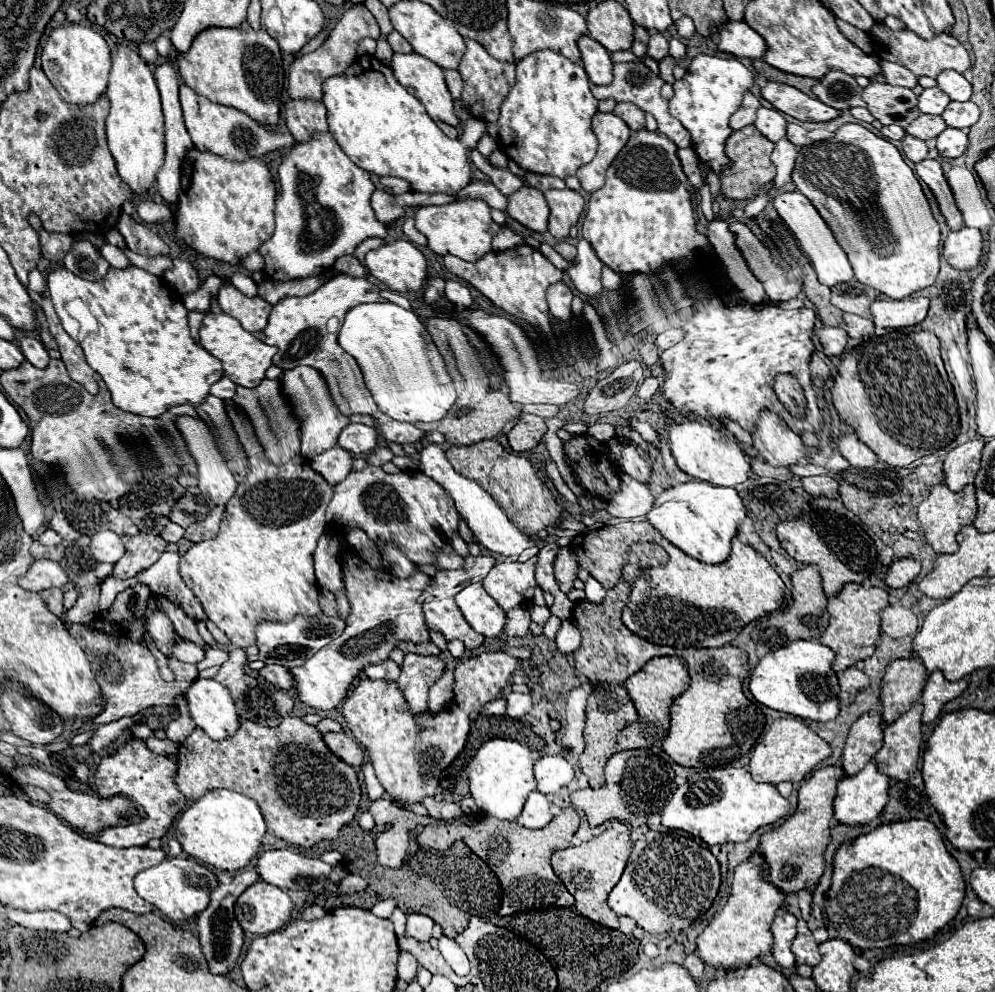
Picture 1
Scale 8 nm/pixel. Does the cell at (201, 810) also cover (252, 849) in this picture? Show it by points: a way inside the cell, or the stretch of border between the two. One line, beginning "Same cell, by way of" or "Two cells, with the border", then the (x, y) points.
Same cell, by way of (226, 826)

